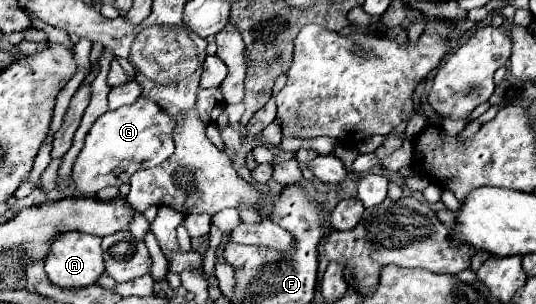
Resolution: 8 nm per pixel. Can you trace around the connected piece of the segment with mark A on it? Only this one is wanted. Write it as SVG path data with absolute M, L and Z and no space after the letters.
M83 232L59 234L45 256L45 272L49 280L61 288L79 288L79 286L95 284L97 278L105 272L103 256L101 256L101 238Z

